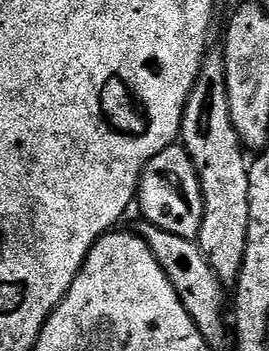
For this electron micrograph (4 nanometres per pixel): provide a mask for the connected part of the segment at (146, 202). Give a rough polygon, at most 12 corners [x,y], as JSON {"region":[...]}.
{"region":[[185,146],[164,148],[138,185],[141,217],[197,239],[198,169]]}

